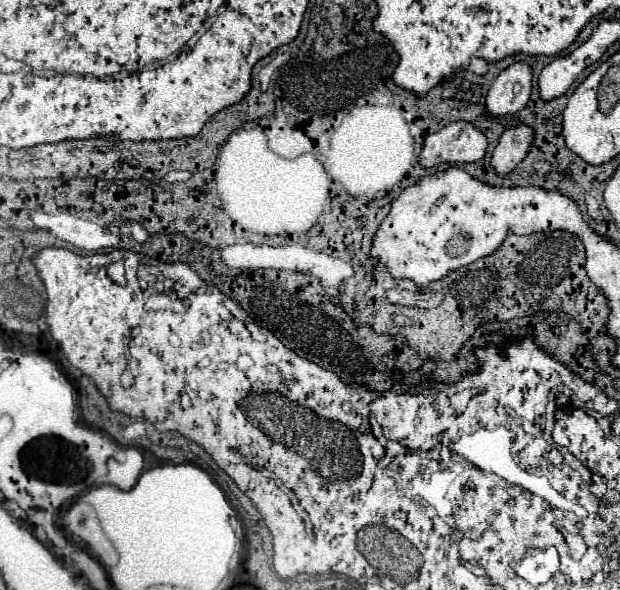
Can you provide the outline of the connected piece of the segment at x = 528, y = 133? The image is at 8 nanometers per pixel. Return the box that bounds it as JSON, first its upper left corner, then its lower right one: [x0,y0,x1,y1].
[491,124,535,174]

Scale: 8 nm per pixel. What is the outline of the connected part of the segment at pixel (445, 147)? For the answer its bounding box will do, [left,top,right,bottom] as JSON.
[419,120,489,168]

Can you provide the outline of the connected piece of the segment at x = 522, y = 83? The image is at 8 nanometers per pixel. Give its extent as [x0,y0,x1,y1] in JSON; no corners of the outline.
[487,62,533,116]

